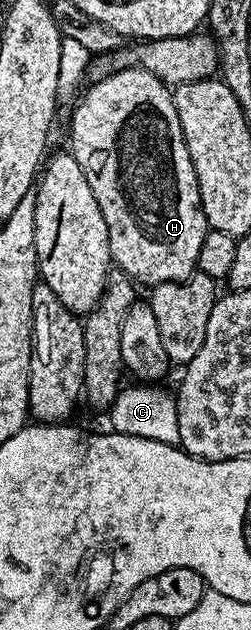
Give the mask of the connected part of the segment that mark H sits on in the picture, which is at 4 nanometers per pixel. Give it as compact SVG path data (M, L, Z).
M129 66L127 70L118 70L106 78L97 79L95 86L83 96L70 118L70 146L69 153L74 155L76 164L84 172L88 180L88 188L92 188L92 196L96 196L96 204L100 204L100 216L104 216L104 224L108 224L108 240L110 241L110 257L113 265L123 270L135 283L153 288L165 282L182 282L198 270L198 257L200 256L200 244L204 244L204 236L207 232L206 217L200 200L200 188L196 180L196 172L192 164L192 156L188 156L188 144L184 140L184 132L180 128L180 116L176 116L176 104L171 87L162 82L147 70L140 66Z

